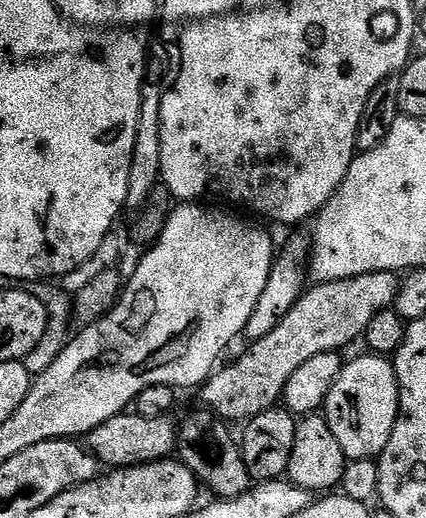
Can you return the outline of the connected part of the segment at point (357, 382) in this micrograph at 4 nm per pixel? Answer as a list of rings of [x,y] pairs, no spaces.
[[[365,354],[343,364],[322,408],[330,430],[350,461],[380,457],[401,413],[399,381],[393,362],[381,354]]]

